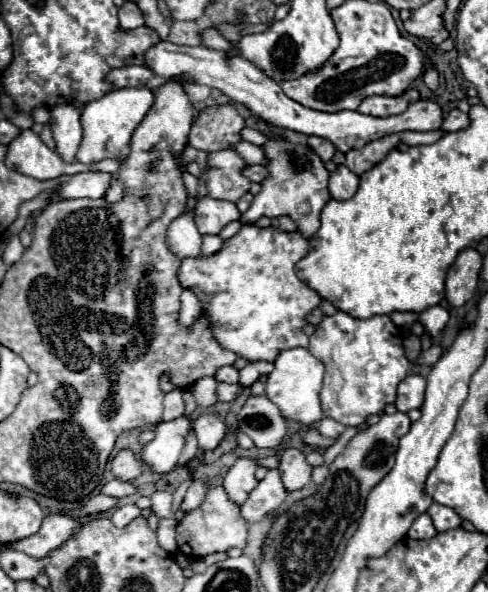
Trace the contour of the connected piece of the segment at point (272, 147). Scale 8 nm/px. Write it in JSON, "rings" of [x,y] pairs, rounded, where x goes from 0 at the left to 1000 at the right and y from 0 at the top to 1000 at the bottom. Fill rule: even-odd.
{"rings":[[[572,228],[551,235],[539,245],[547,269],[551,269],[551,299],[547,306],[535,309],[535,323],[523,329],[514,350],[494,360],[494,377],[523,377],[531,367],[572,367],[572,363],[592,363],[609,383],[613,394],[625,404],[637,404],[650,394],[656,383],[654,360],[666,350],[666,343],[678,336],[674,323],[670,323],[670,302],[674,292],[662,279],[662,272],[654,272],[654,265],[645,265],[645,258],[637,258],[637,252],[629,252],[625,242],[609,242],[609,238],[588,238],[588,228]]]}

